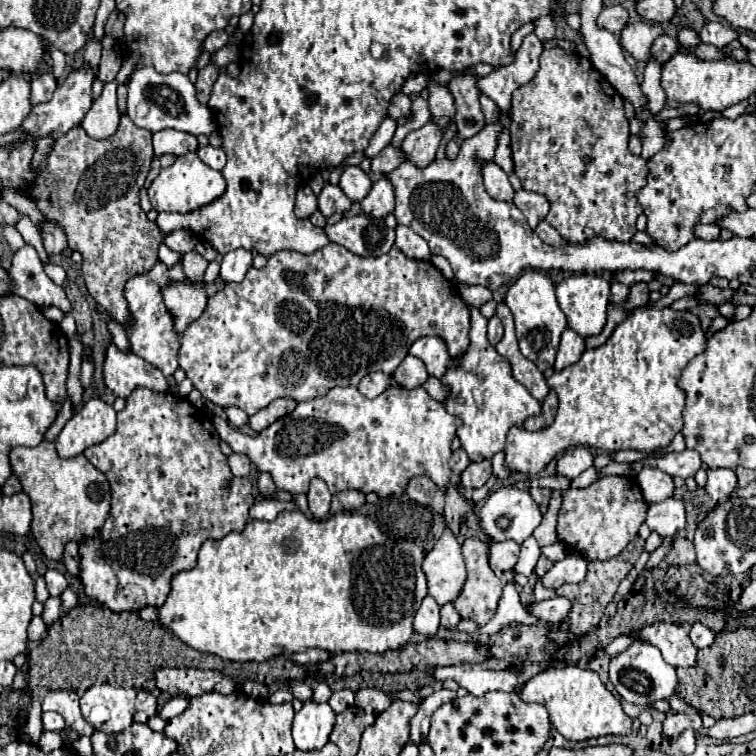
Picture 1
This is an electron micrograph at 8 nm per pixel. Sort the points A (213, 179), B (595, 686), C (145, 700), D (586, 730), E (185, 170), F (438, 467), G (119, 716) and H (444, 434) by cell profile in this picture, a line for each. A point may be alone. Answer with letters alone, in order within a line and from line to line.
A E
B D
C
F H
G

